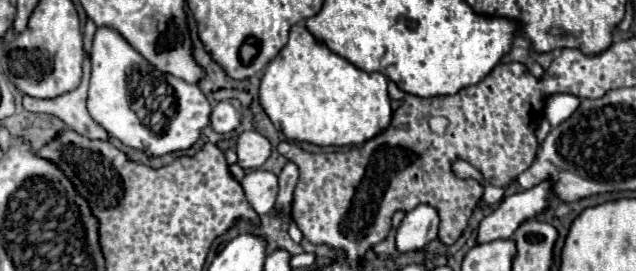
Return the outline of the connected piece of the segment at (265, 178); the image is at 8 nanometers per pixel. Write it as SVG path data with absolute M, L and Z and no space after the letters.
M252 170L242 178L244 194L258 214L268 214L276 202L278 178L266 170Z

